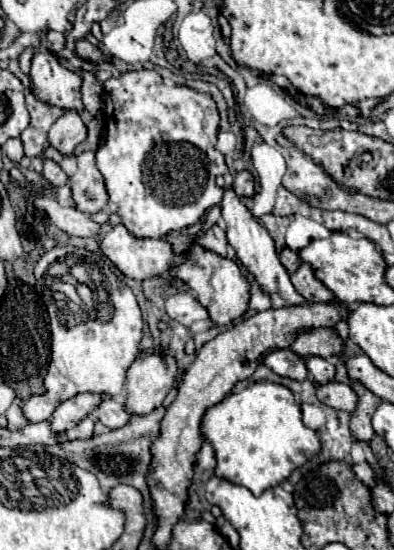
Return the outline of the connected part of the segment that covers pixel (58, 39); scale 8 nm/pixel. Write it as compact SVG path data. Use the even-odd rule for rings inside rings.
M49 32L49 34L45 34L43 44L45 44L47 50L59 52L59 50L65 48L65 34L63 32Z

